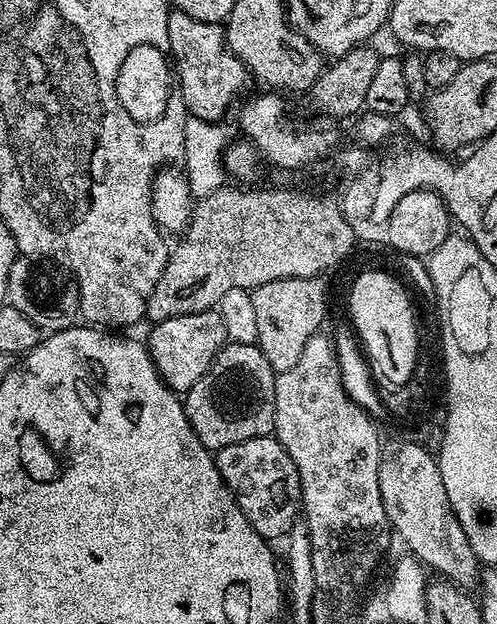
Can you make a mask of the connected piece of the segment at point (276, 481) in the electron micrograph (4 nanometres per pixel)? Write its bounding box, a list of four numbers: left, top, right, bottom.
[215,436,299,540]

